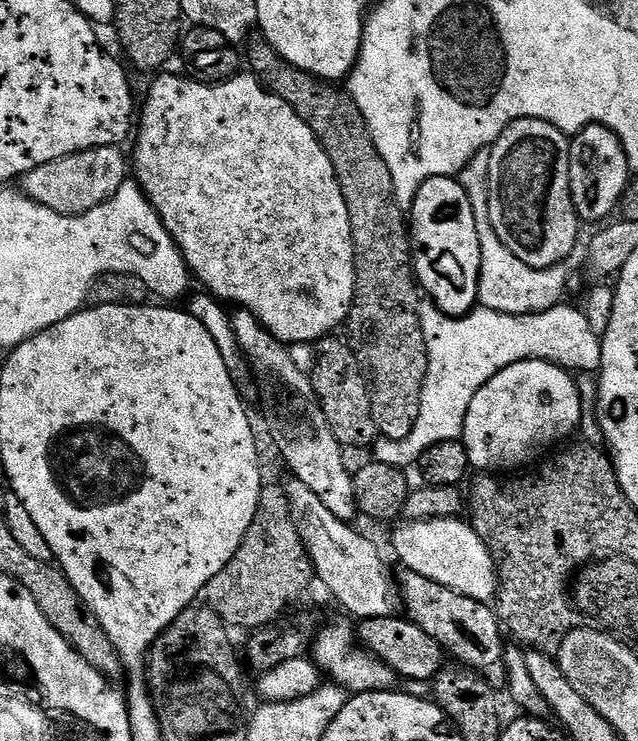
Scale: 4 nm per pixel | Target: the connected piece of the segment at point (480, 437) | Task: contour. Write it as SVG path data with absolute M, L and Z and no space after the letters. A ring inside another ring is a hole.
M528 360L516 365L506 366L500 373L494 374L483 385L466 410L462 443L464 452L468 455L468 463L475 461L480 471L492 472L497 467L520 464L525 454L534 460L543 448L559 442L563 436L568 436L576 428L580 420L580 392L572 381L573 373L559 365L544 360Z

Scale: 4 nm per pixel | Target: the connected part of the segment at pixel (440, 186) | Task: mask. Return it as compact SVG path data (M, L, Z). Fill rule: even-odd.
M446 176L430 178L417 190L410 205L410 256L420 256L420 260L410 260L410 264L420 264L414 276L424 276L424 272L428 272L421 284L432 284L432 288L436 288L436 284L444 288L444 276L432 276L436 268L444 268L444 248L468 248L468 252L472 252L472 248L480 248L478 240L472 240L472 232L464 232L464 228L460 228L460 232L456 232L456 228L444 228L444 208L448 208L448 216L452 216L452 208L456 208L460 216L464 216L464 212L472 208L473 197L468 196L467 190L462 185L455 184L456 182ZM424 232L428 232L428 236L424 236Z

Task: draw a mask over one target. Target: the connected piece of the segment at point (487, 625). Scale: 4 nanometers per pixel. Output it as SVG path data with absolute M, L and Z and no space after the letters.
M404 570L401 573L400 580L398 576L398 596L402 601L402 608L404 604L405 610L408 611L404 611L408 620L417 624L430 638L436 640L442 649L447 650L449 653L452 651L461 660L459 663L469 669L487 670L502 663L499 648L502 625L497 613L487 603L475 600L473 596L466 596L462 592L450 590L430 578L422 578L422 574L417 572Z

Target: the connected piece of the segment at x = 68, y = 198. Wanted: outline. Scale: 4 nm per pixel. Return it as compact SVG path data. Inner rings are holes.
M119 147L91 148L46 162L23 177L23 191L37 204L46 206L63 216L80 216L94 210L99 204L109 203L124 184L124 175L130 168L124 165Z

